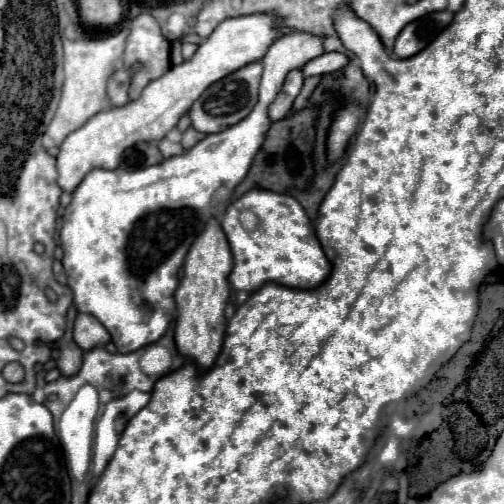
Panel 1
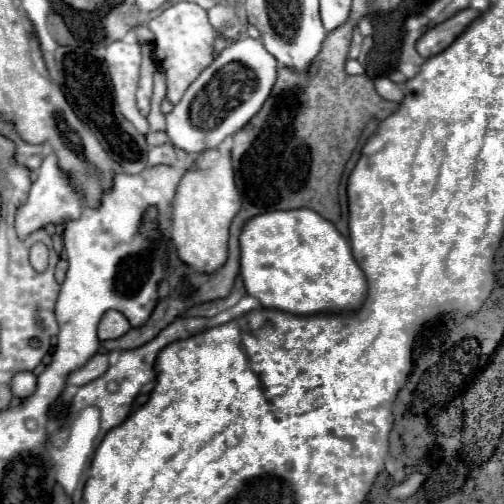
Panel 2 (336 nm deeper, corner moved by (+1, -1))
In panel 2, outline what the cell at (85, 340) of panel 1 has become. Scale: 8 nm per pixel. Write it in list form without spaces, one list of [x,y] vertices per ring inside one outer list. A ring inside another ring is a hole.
[[[107,311],[101,321],[99,321],[99,339],[107,341],[107,339],[119,339],[121,335],[125,335],[131,329],[129,319],[119,313],[119,311]]]

